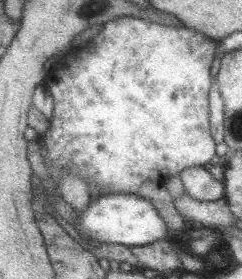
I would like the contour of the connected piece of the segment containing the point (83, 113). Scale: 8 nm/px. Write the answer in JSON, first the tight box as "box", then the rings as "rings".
{"box":[40,16,218,196],"rings":[[[121,16],[103,24],[102,30],[88,44],[85,50],[78,49],[72,56],[70,62],[59,60],[56,69],[47,73],[42,85],[45,87],[53,99],[53,111],[48,122],[48,127],[41,134],[40,139],[44,145],[44,165],[46,172],[50,175],[55,188],[55,192],[61,196],[56,188],[56,182],[61,178],[61,170],[65,170],[71,176],[81,178],[89,187],[90,194],[108,194],[109,192],[136,193],[138,187],[143,182],[156,182],[163,185],[170,176],[178,176],[182,170],[188,167],[202,167],[210,162],[215,156],[215,144],[210,135],[210,124],[208,123],[208,88],[210,88],[210,62],[215,56],[218,42],[204,36],[192,28],[182,26],[182,28],[172,28],[172,26],[162,26],[156,22]]]}

